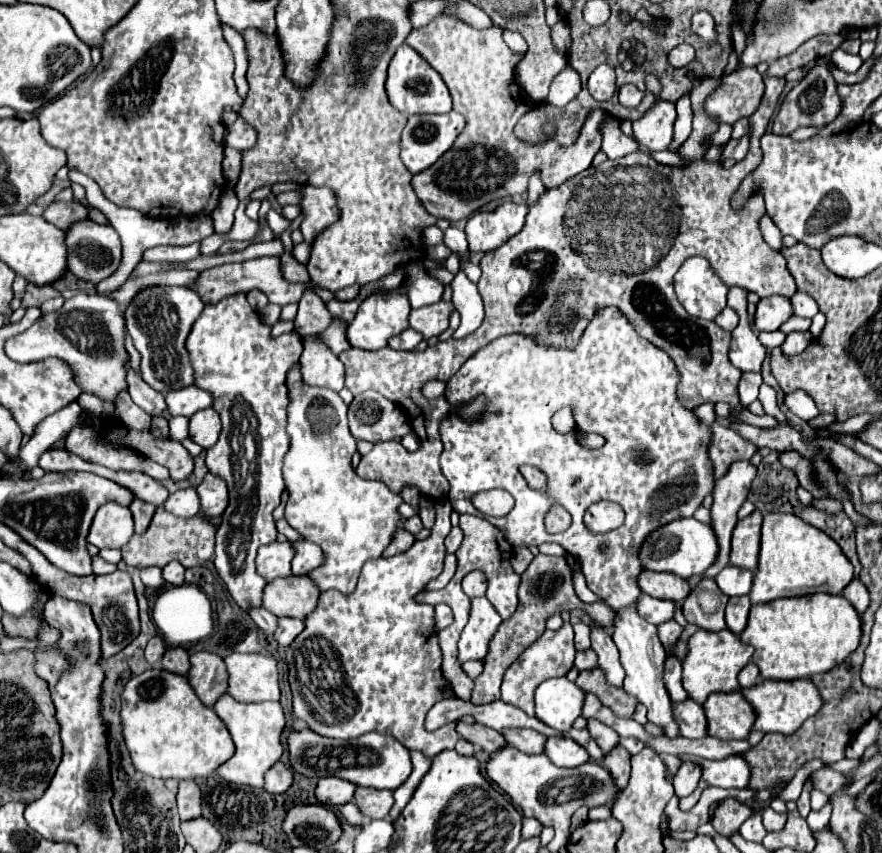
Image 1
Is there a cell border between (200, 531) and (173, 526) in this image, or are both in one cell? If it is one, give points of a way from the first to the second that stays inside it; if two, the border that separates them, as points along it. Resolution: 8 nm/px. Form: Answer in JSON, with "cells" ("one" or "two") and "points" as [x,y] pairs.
{"cells":"one","points":[[189,526]]}

